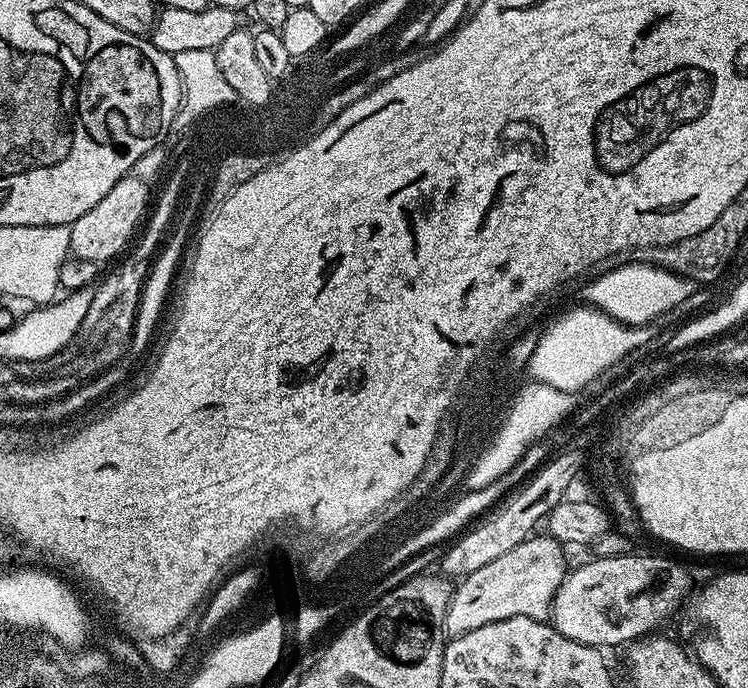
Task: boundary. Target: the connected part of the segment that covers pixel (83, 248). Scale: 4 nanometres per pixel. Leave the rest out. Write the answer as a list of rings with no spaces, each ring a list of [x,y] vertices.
[[[135,174],[121,175],[120,180],[114,182],[114,186],[110,186],[107,194],[100,201],[94,202],[94,206],[90,206],[90,210],[86,210],[86,214],[82,214],[82,218],[71,221],[71,255],[75,259],[94,262],[100,266],[103,265],[103,260],[114,259],[125,247],[124,252],[133,243],[134,237],[145,219],[144,211],[150,208],[148,188],[150,188],[149,181],[141,180]]]

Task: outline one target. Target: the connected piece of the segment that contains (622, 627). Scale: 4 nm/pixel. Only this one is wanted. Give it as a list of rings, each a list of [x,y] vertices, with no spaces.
[[[629,554],[626,556],[619,556],[618,558],[588,558],[585,564],[580,564],[576,569],[569,571],[565,575],[562,586],[556,591],[556,597],[552,599],[552,610],[550,613],[550,623],[553,628],[557,628],[562,634],[566,634],[566,638],[572,638],[574,642],[582,642],[586,646],[591,648],[598,648],[601,650],[609,650],[608,648],[616,648],[621,646],[627,646],[634,640],[639,640],[649,634],[655,633],[656,628],[663,620],[668,620],[676,612],[676,607],[680,603],[689,599],[690,593],[693,591],[694,583],[692,584],[692,576],[683,568],[680,564],[675,564],[672,560],[667,560],[664,556],[635,556],[635,554]]]

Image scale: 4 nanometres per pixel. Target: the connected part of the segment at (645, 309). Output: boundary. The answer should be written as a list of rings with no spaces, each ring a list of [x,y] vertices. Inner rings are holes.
[[[633,262],[618,270],[610,270],[606,274],[589,279],[587,282],[589,284],[584,288],[583,303],[599,308],[607,316],[613,316],[615,320],[629,326],[648,324],[652,320],[664,318],[667,312],[674,311],[678,306],[679,308],[684,306],[687,299],[698,291],[695,280],[656,268],[647,262],[641,264]]]

